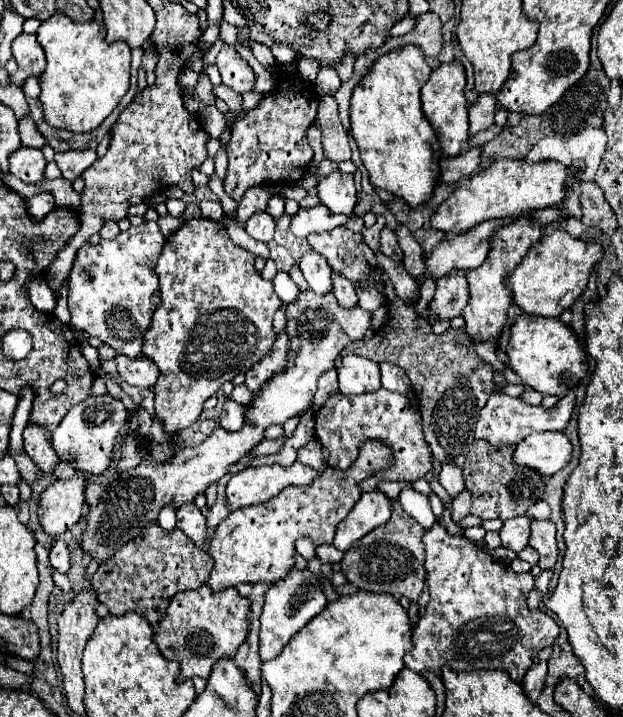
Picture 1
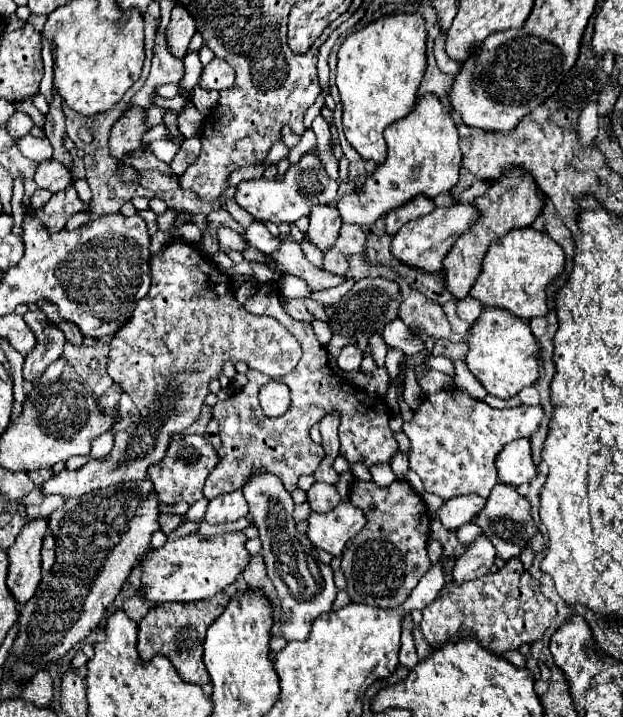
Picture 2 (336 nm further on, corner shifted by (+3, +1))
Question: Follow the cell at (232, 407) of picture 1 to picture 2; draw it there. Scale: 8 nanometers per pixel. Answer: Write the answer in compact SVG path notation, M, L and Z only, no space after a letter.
M257 471L253 479L249 479L249 483L243 487L243 495L249 503L249 517L253 519L263 543L261 553L265 557L267 573L281 599L283 637L287 641L305 641L309 639L313 621L333 607L337 593L337 587L333 583L333 569L319 561L319 553L309 537L297 531L297 523L293 519L295 503L275 475Z

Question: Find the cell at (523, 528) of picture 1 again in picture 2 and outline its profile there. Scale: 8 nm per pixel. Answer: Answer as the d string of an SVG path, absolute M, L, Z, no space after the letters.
M481 535L475 543L467 547L467 551L461 557L457 557L455 567L451 571L451 581L465 583L487 575L493 565L493 559L495 559L495 549L491 541L485 535Z

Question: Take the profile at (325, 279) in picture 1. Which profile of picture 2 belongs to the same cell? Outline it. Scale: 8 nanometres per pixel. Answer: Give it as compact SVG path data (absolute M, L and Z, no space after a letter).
M255 221L245 229L245 239L251 247L259 249L261 253L273 253L281 245L279 237L273 237L263 223L255 223Z

